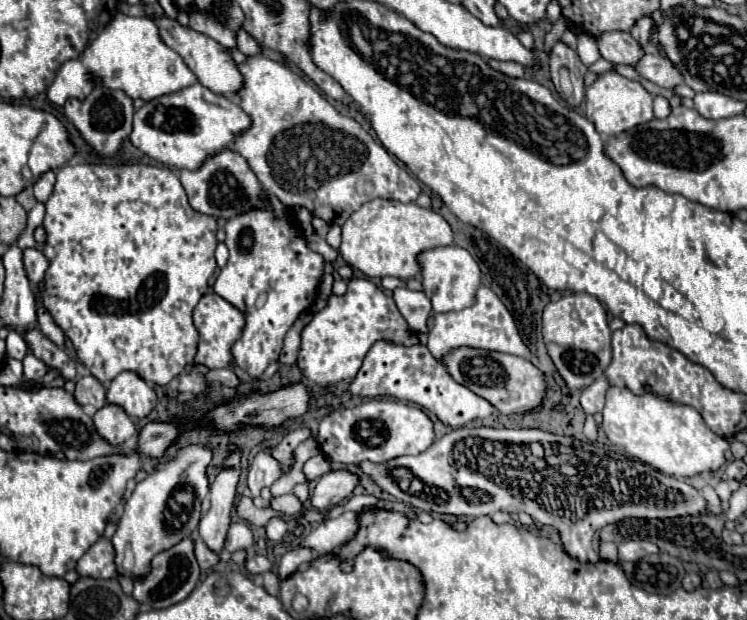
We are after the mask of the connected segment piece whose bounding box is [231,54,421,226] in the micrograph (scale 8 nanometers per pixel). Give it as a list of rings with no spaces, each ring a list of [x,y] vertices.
[[[263,54],[245,56],[245,62],[237,64],[237,68],[243,76],[243,86],[235,92],[235,96],[239,98],[241,110],[251,118],[251,126],[243,134],[235,136],[235,142],[231,142],[231,150],[247,158],[261,186],[269,194],[275,194],[285,206],[303,206],[311,210],[313,216],[323,218],[327,224],[343,226],[343,222],[355,210],[359,210],[361,204],[373,198],[399,202],[417,200],[421,192],[419,180],[413,178],[405,168],[395,164],[393,156],[359,122],[339,114],[313,86],[309,86],[293,70],[269,60]]]

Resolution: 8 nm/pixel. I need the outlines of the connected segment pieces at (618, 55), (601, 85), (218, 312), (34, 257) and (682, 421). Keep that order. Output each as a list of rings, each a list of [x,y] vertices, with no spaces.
[[[611,30],[607,34],[599,34],[599,38],[595,40],[597,40],[601,56],[613,64],[633,66],[643,56],[643,50],[639,48],[637,40],[629,32]]]
[[[609,70],[599,74],[597,80],[585,90],[585,114],[595,124],[599,134],[621,134],[653,118],[653,96],[643,88],[639,80],[631,80]]]
[[[209,292],[205,294],[199,304],[193,310],[193,324],[199,332],[199,350],[195,354],[195,362],[207,366],[207,368],[231,368],[235,374],[243,374],[235,366],[235,360],[231,358],[231,346],[241,338],[243,326],[245,326],[245,314],[237,310],[233,304],[223,300],[219,294]]]
[[[29,248],[29,250],[23,250],[23,264],[25,264],[25,272],[27,272],[27,278],[29,282],[35,286],[39,282],[43,282],[43,274],[49,266],[47,258],[35,250],[35,248]]]
[[[617,386],[609,388],[601,428],[609,442],[621,446],[627,456],[675,478],[693,478],[703,472],[717,472],[723,468],[725,452],[729,450],[729,444],[707,428],[695,408],[679,406],[653,394],[635,396],[627,388]]]

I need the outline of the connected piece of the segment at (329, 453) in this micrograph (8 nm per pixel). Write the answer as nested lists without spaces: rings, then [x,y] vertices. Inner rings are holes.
[[[371,398],[355,408],[335,410],[333,414],[325,416],[319,424],[317,442],[321,452],[335,464],[335,466],[355,466],[363,460],[369,462],[389,462],[391,458],[419,454],[425,452],[435,440],[433,424],[429,416],[407,402],[389,400],[389,398]]]

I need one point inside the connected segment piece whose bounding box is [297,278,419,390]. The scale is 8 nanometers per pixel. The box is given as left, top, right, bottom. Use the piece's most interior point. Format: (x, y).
(335, 342)

